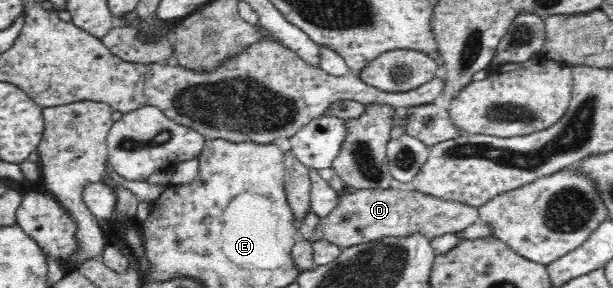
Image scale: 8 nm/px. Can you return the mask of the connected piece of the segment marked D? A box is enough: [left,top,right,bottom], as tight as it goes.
[322,189,479,247]

